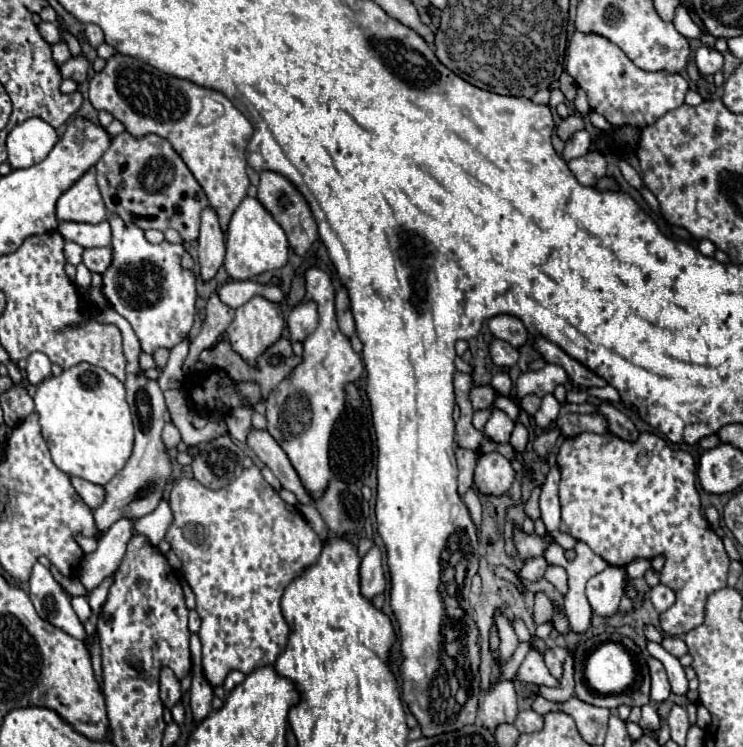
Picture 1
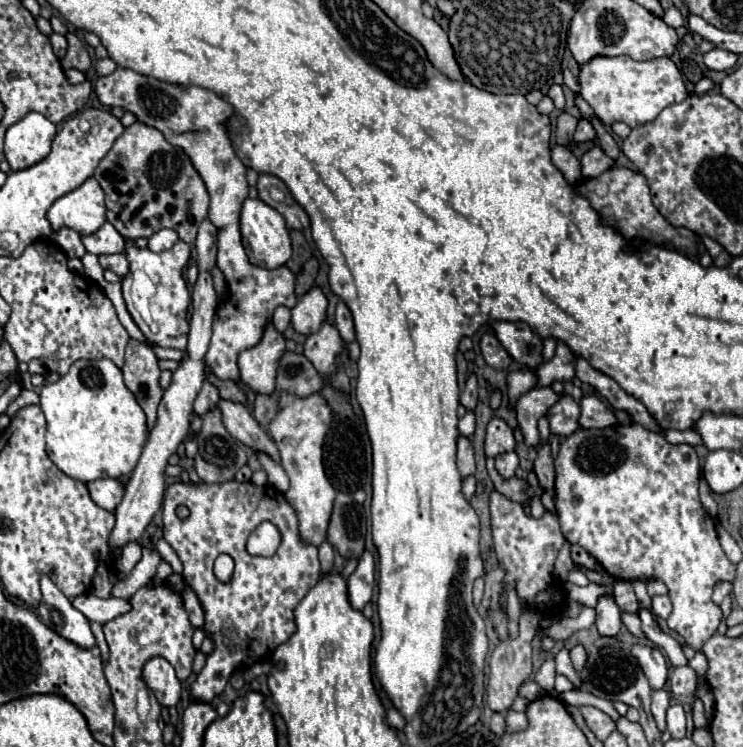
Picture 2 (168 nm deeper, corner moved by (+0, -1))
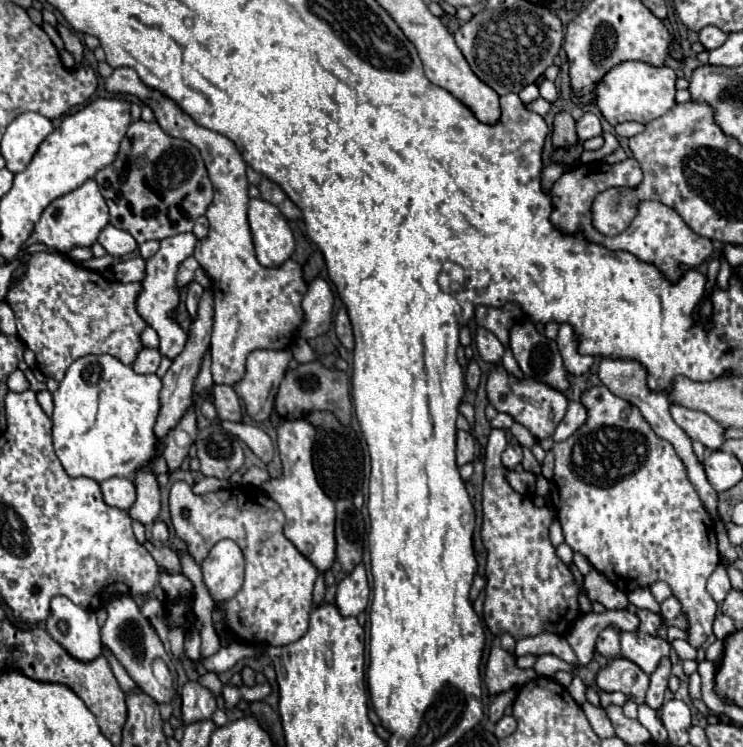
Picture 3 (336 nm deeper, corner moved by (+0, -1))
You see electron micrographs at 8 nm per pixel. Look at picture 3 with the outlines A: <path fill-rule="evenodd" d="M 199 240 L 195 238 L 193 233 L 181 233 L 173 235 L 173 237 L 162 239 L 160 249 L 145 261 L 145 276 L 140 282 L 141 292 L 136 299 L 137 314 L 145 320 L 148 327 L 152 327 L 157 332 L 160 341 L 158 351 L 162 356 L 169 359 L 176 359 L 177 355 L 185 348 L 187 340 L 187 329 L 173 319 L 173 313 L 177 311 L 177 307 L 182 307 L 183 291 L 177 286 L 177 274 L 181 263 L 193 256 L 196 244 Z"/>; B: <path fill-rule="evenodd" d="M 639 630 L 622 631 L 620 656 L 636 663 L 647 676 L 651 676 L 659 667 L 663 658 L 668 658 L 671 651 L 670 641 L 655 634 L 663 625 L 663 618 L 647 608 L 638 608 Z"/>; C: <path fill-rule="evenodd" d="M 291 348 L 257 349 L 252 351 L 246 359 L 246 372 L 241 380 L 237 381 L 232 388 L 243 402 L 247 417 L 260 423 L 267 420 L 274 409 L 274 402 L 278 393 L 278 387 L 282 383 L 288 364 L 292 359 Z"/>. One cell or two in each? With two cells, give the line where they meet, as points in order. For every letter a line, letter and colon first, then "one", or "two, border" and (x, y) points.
A: one
B: one
C: one

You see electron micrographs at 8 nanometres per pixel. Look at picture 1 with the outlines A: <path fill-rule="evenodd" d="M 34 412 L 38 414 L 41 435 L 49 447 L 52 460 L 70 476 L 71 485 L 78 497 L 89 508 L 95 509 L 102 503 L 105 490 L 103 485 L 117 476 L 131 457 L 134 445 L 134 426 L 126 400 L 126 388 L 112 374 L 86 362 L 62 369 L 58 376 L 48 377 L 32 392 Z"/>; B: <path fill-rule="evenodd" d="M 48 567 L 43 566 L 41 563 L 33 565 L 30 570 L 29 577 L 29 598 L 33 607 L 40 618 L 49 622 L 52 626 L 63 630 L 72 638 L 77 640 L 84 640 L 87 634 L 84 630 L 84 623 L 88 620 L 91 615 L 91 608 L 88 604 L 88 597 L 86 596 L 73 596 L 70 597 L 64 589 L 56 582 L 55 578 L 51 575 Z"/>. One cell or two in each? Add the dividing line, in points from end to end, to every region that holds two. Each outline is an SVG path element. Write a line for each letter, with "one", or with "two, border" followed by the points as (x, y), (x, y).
A: two, border (70, 477), (76, 475), (102, 486)
B: two, border (70, 597), (69, 603), (76, 616), (83, 623)

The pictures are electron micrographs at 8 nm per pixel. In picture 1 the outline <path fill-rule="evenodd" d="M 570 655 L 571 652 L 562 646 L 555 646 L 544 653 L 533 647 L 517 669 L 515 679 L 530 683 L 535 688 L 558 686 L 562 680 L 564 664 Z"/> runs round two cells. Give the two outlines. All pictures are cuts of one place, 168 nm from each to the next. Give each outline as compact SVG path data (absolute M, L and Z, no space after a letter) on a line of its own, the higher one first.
M555 646L555 648L548 649L543 653L549 673L558 681L562 680L564 664L570 655L571 652L562 646Z
M536 647L531 648L516 673L515 679L520 680L522 683L530 683L535 688L540 686L555 687L559 685L559 681L549 673L543 653Z

